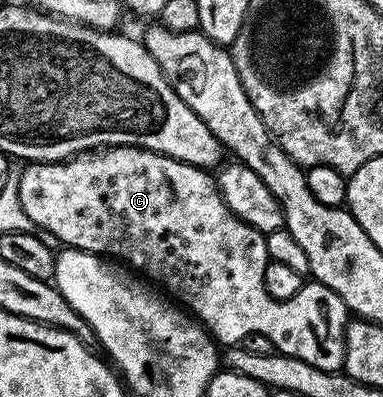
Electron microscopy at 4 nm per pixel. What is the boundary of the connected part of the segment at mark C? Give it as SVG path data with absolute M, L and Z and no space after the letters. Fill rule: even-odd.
M137 145L94 149L67 161L37 161L25 164L23 168L18 173L22 211L26 211L37 229L50 231L50 235L58 238L61 246L98 253L123 263L179 302L221 346L239 346L246 335L257 333L266 335L266 339L274 343L277 353L302 359L302 363L310 363L322 371L343 370L344 332L350 314L342 299L315 279L305 283L298 295L285 301L268 294L264 286L264 272L269 262L266 236L230 211L220 194L217 178L209 170L149 149L140 149Z

